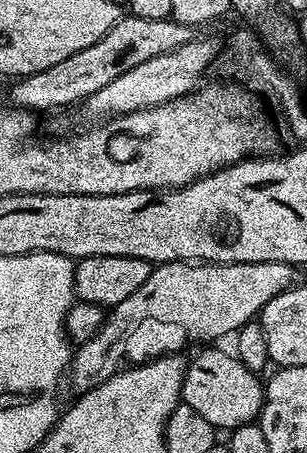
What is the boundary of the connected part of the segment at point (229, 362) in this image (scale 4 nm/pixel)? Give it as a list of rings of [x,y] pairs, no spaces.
[[[203,349],[199,356],[193,358],[187,364],[187,372],[183,378],[183,394],[182,402],[189,405],[189,409],[197,409],[197,413],[201,413],[201,417],[205,417],[205,421],[209,421],[209,425],[213,425],[217,429],[234,429],[245,425],[246,423],[254,423],[258,420],[259,410],[263,407],[264,384],[261,382],[260,376],[254,371],[245,369],[245,365],[241,360],[236,359],[234,354],[223,351],[207,351],[211,349]]]

